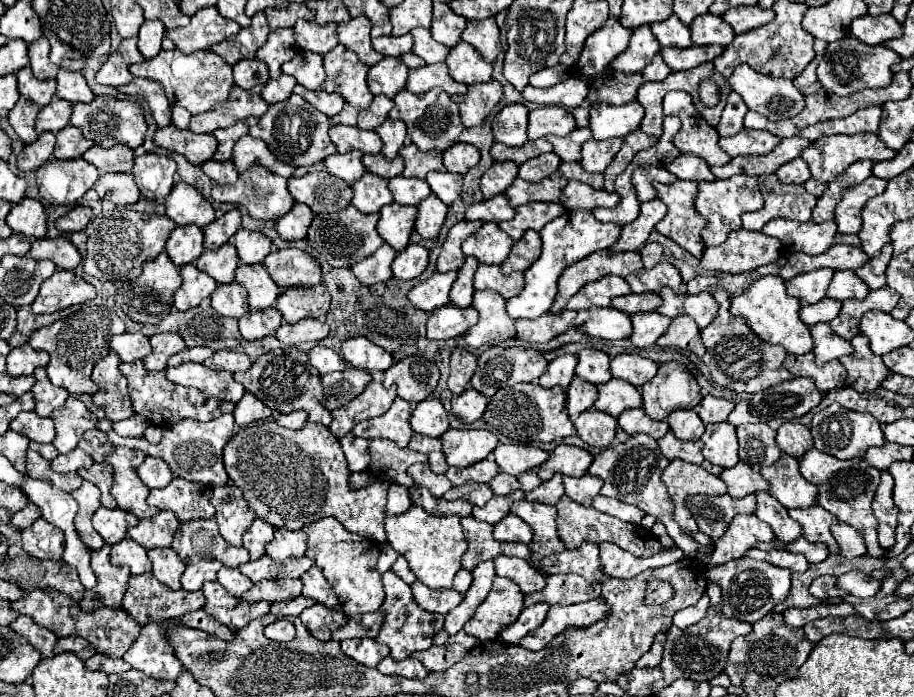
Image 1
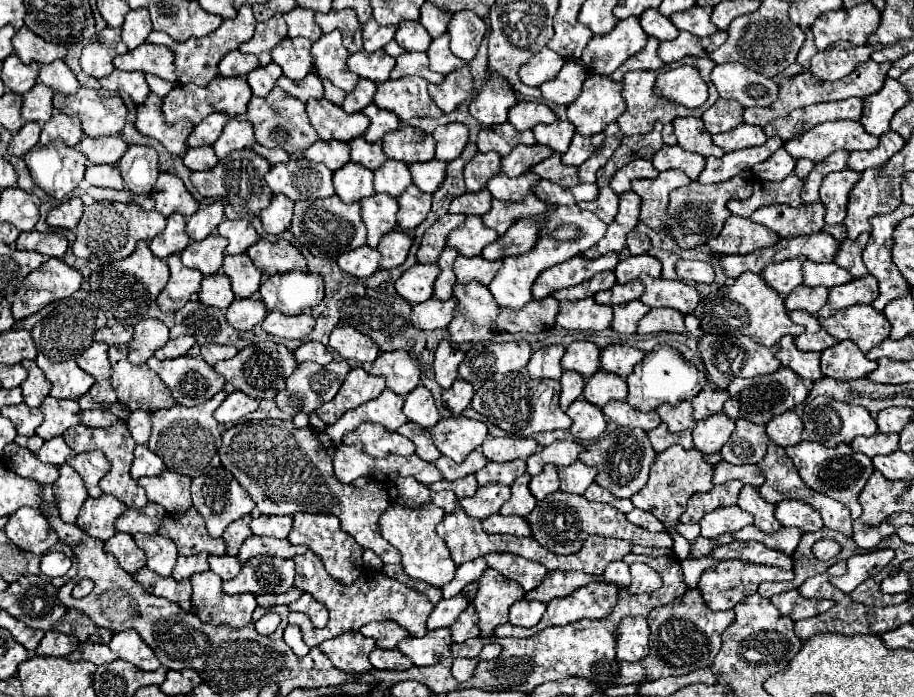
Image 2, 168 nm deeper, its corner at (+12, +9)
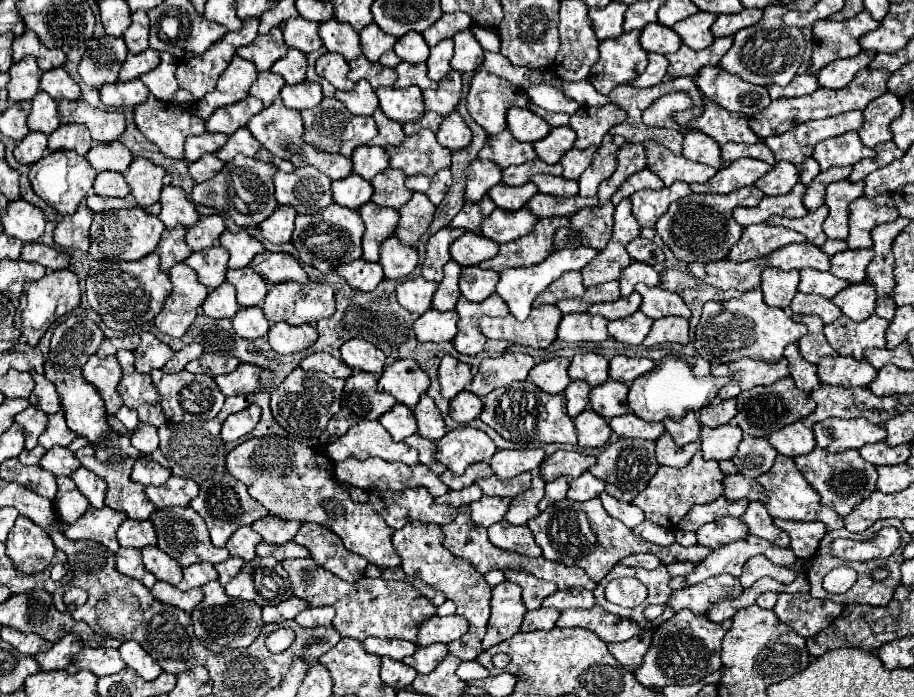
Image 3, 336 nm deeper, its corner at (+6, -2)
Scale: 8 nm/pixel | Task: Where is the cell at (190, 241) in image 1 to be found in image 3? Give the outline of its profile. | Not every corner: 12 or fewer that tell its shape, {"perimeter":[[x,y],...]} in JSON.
{"perimeter":[[185,226],[165,230],[155,252],[161,270],[183,262],[193,250],[185,244]]}

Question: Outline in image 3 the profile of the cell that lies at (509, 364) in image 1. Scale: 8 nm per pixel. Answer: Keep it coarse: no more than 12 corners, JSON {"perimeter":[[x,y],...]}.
{"perimeter":[[529,354],[485,358],[471,392],[491,390],[525,380],[535,362]]}

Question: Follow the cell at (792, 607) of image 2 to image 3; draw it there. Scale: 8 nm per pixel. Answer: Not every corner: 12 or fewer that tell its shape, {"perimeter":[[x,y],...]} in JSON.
{"perimeter":[[781,592],[773,610],[799,636],[811,638],[843,606],[809,592]]}

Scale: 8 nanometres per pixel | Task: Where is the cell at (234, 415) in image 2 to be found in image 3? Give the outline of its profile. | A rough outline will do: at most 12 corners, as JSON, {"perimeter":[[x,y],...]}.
{"perimeter":[[257,404],[231,414],[223,422],[221,440],[231,442],[257,426]]}

